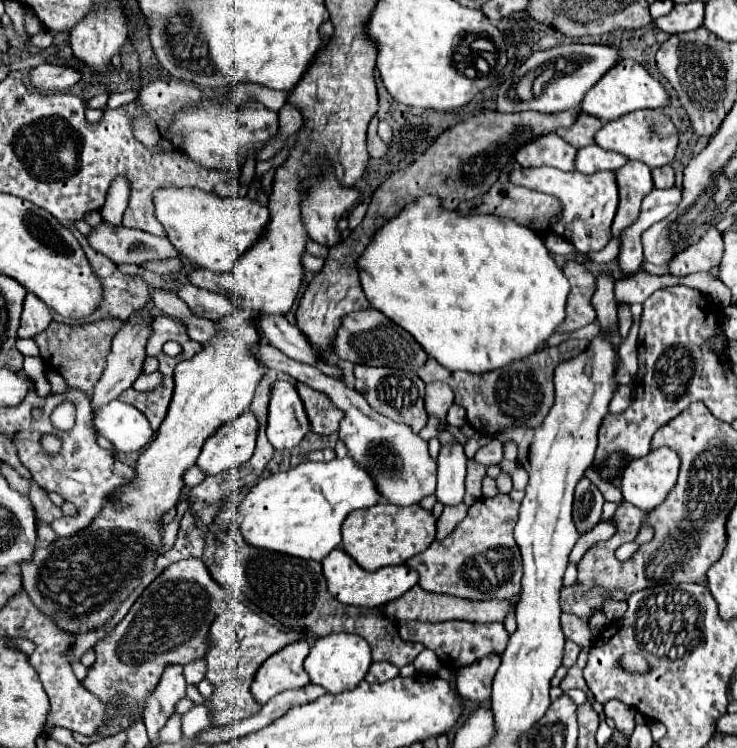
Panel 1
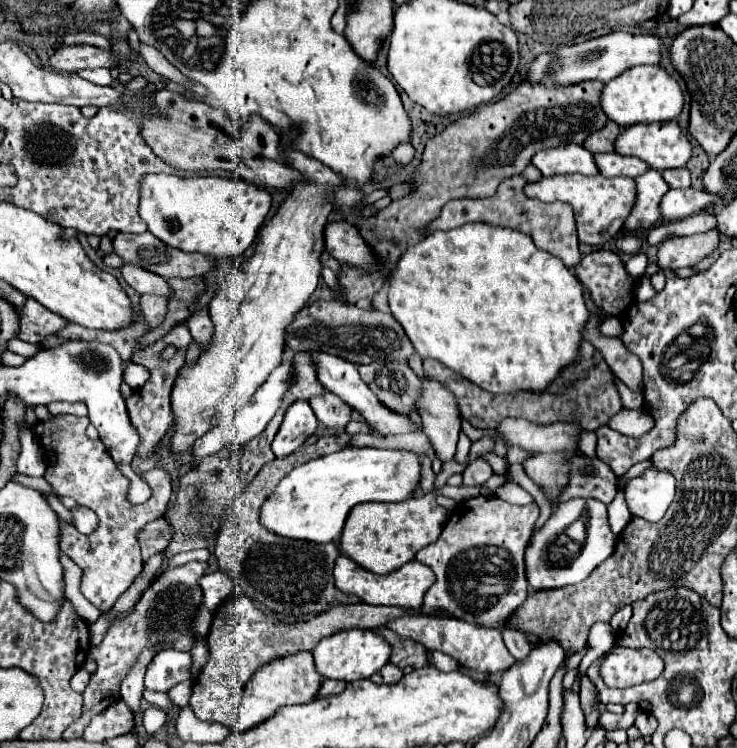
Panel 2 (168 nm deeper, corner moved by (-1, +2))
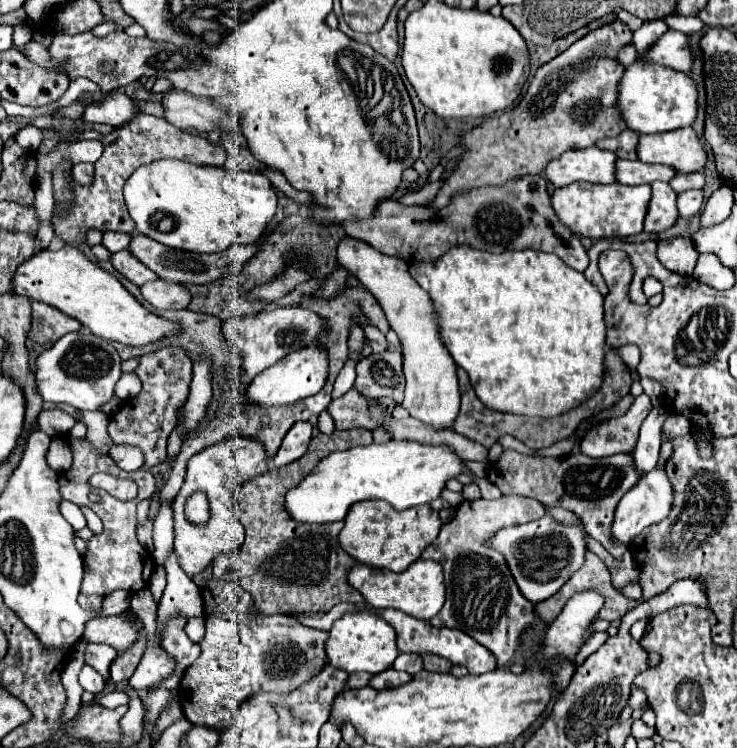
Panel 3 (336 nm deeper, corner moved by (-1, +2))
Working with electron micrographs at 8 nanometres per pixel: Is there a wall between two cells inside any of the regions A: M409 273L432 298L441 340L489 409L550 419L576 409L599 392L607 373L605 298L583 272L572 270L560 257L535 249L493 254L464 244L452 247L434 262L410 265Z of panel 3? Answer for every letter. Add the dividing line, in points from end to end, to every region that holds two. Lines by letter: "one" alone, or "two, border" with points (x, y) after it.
A: one

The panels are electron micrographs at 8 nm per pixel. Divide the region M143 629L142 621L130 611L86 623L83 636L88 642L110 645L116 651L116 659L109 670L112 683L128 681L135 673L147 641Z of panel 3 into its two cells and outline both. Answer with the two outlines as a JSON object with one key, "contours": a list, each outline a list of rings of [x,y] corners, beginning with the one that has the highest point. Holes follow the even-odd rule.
{"contours":[[[[127,611],[124,615],[91,619],[86,623],[83,636],[88,642],[114,647],[119,656],[139,639],[143,629],[139,617]]],[[[142,631],[139,639],[124,654],[116,656],[109,670],[109,677],[112,683],[117,684],[121,681],[128,681],[132,674],[135,673],[136,667],[138,667],[138,663],[140,663],[140,659],[144,654],[146,636]]]]}

